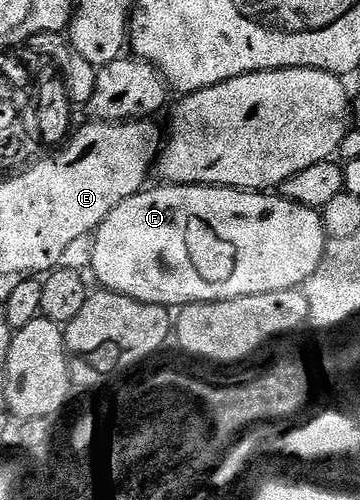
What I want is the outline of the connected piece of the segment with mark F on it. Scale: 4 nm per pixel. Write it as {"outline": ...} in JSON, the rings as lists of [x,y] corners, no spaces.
{"outline":[[[162,183],[159,186],[159,189],[147,187],[142,192],[124,199],[124,203],[120,203],[114,208],[93,234],[90,269],[92,274],[94,273],[95,279],[102,284],[99,286],[103,290],[119,293],[128,299],[136,299],[140,303],[149,305],[181,307],[199,305],[202,301],[231,301],[248,295],[264,295],[272,291],[297,289],[302,287],[305,281],[313,275],[313,272],[320,267],[328,238],[322,226],[322,215],[319,210],[297,205],[286,197],[275,195],[270,191],[247,191],[245,189],[223,189],[212,185],[172,185],[169,183]]]}

